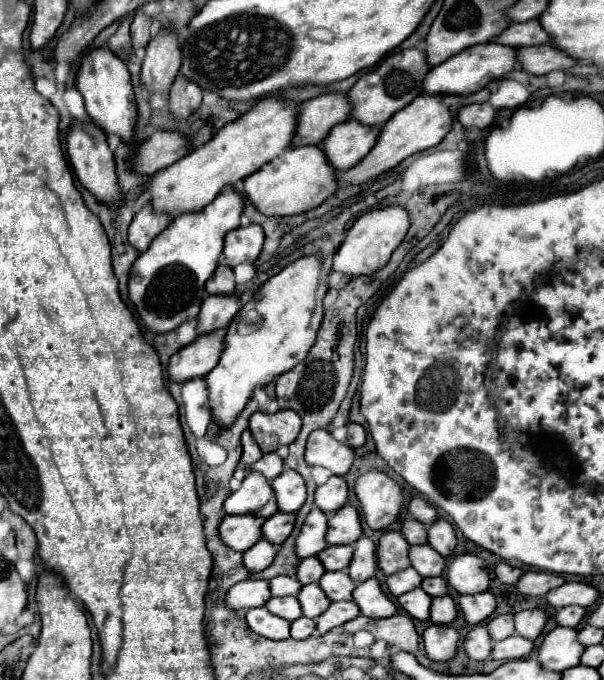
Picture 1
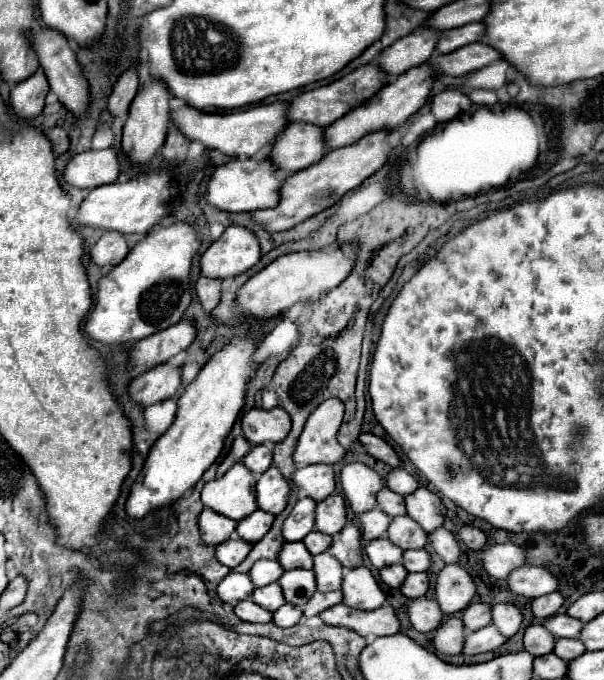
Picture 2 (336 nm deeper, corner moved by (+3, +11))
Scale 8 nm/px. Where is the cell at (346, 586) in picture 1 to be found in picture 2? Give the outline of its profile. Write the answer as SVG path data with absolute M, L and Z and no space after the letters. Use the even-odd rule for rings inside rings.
M328 552L314 556L312 572L316 576L316 588L320 592L340 590L340 586L342 586L342 564L338 564L338 560L334 560L334 556L330 556Z

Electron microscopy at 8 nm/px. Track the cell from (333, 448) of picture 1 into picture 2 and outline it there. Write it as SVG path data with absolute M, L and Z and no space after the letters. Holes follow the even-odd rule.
M336 398L324 400L310 414L294 450L294 462L298 468L318 462L336 464L342 460L346 450L336 440L342 416L344 416L344 404Z

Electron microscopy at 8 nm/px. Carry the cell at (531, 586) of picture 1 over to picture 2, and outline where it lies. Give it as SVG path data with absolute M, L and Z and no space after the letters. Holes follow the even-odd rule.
M490 544L482 548L482 566L494 578L506 578L510 570L524 566L524 550L516 544Z

